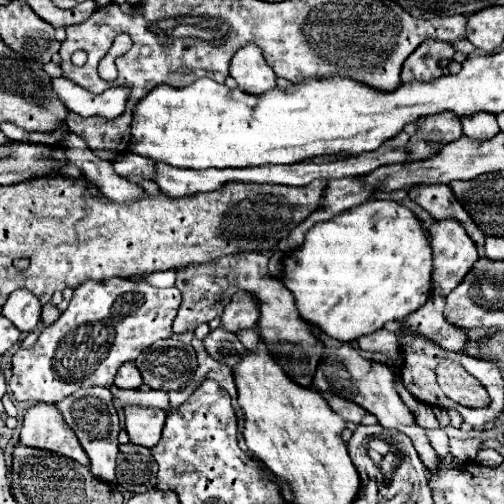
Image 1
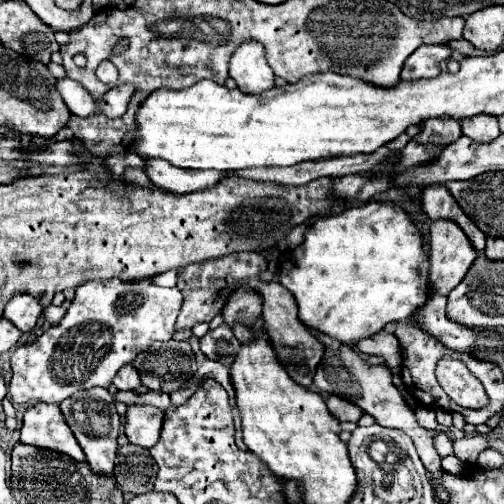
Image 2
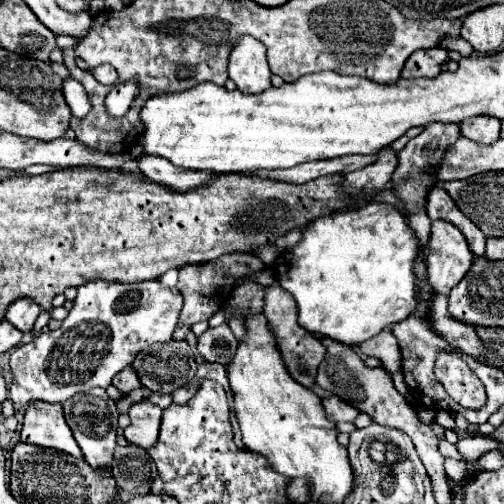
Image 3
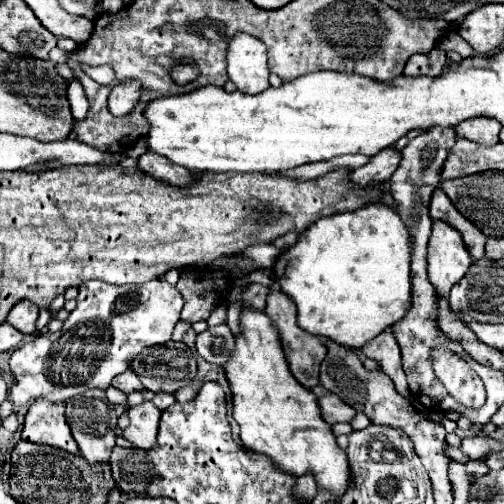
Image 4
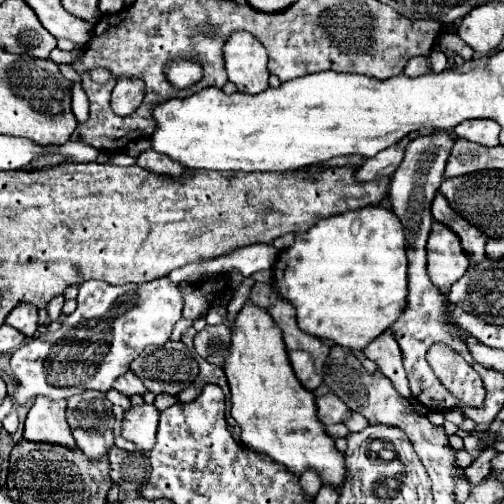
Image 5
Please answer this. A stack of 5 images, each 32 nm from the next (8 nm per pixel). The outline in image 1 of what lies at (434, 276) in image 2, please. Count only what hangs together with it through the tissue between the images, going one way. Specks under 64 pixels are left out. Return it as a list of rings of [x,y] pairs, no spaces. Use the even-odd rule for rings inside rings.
[[[440,220],[430,228],[434,250],[432,290],[440,296],[448,296],[470,272],[472,264],[480,258],[476,242],[466,234],[458,220]]]

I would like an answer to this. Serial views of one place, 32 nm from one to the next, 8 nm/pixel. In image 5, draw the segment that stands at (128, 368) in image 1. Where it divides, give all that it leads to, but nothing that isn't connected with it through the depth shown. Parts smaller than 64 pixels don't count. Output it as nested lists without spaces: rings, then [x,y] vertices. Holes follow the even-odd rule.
[[[126,372],[124,376],[120,376],[120,380],[114,380],[114,388],[126,396],[132,396],[132,394],[144,394],[146,388],[144,384],[140,382],[140,378],[134,374],[134,372]]]

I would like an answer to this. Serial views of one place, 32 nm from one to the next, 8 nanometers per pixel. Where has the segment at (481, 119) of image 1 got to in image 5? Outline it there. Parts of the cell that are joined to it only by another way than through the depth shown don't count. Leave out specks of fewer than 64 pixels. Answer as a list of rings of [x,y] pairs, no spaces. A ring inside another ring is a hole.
[[[464,120],[464,124],[456,126],[454,132],[458,138],[466,138],[470,142],[478,142],[482,146],[496,146],[498,134],[500,134],[500,124],[494,120]]]

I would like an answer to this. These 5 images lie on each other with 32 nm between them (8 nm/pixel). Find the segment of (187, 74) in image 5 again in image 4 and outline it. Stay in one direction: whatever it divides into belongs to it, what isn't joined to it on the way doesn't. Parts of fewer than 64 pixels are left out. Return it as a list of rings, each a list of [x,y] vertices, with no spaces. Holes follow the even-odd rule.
[[[178,64],[174,70],[172,70],[172,76],[178,84],[186,84],[190,80],[194,80],[198,76],[198,70],[192,66],[192,64]]]

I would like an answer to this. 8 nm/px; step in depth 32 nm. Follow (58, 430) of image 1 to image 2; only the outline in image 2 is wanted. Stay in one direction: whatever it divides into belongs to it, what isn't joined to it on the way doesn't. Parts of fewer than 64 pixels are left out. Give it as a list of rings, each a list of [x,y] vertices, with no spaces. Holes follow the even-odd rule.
[[[38,402],[24,414],[24,426],[20,430],[20,442],[62,452],[74,460],[86,462],[86,456],[74,438],[72,430],[64,422],[64,416],[56,404]]]

